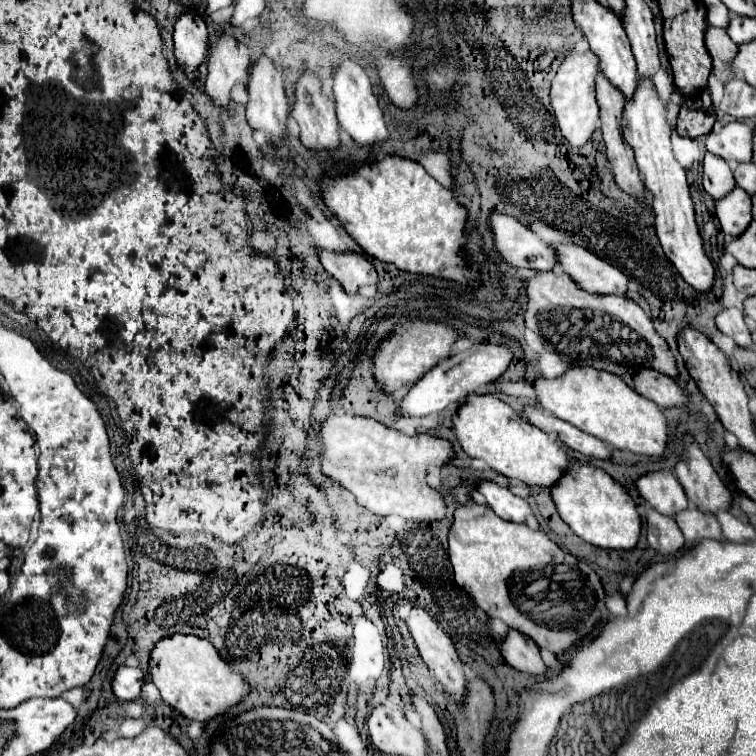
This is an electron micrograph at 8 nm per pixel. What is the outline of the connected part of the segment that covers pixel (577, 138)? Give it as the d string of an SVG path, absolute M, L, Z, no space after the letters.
M590 51L586 53L570 53L564 63L560 65L552 89L550 89L550 103L556 115L556 123L566 137L566 141L574 147L582 147L590 135L596 129L598 123L598 105L596 105L596 93L594 93L594 77L600 73L600 65L596 55Z

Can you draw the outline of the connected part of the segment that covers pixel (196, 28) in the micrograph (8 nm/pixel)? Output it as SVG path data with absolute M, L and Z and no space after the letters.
M186 9L174 23L174 45L178 63L184 67L188 77L196 81L200 75L198 67L206 61L208 53L208 31L200 13Z

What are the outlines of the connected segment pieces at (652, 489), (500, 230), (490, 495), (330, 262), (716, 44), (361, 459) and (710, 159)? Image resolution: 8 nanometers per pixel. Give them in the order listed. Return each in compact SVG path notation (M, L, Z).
M668 469L650 471L636 479L638 493L660 513L674 517L678 511L688 507L686 493L678 479Z
M490 215L494 249L512 267L528 267L536 271L556 269L556 255L550 243L538 239L516 217Z
M480 479L476 483L476 489L478 493L482 493L486 497L486 503L490 505L490 509L506 519L506 521L516 521L516 523L524 523L526 515L532 513L532 509L528 507L528 503L514 495L508 487L504 485L498 485L494 481L488 481L488 479Z
M316 247L316 251L318 251L320 263L324 265L324 269L330 275L334 275L348 293L358 293L360 287L378 283L376 269L368 259L364 259L364 255L356 251L334 253L322 247Z
M708 25L706 29L706 49L714 61L714 75L726 83L730 79L730 61L732 55L736 55L736 43L732 43L732 39L728 37L728 33L724 29L718 29L714 25Z
M328 415L320 425L320 465L322 473L336 481L340 487L348 489L356 501L376 515L400 515L404 519L432 521L444 517L444 499L442 495L426 485L424 473L428 465L442 467L452 455L452 445L444 439L436 439L430 435L414 435L408 437L396 429L390 429L368 417L352 417L352 415Z
M706 153L704 157L704 189L708 195L712 195L714 199L724 197L728 191L732 191L736 185L734 177L732 177L732 169L728 167L728 163L724 159L720 159L718 155Z

